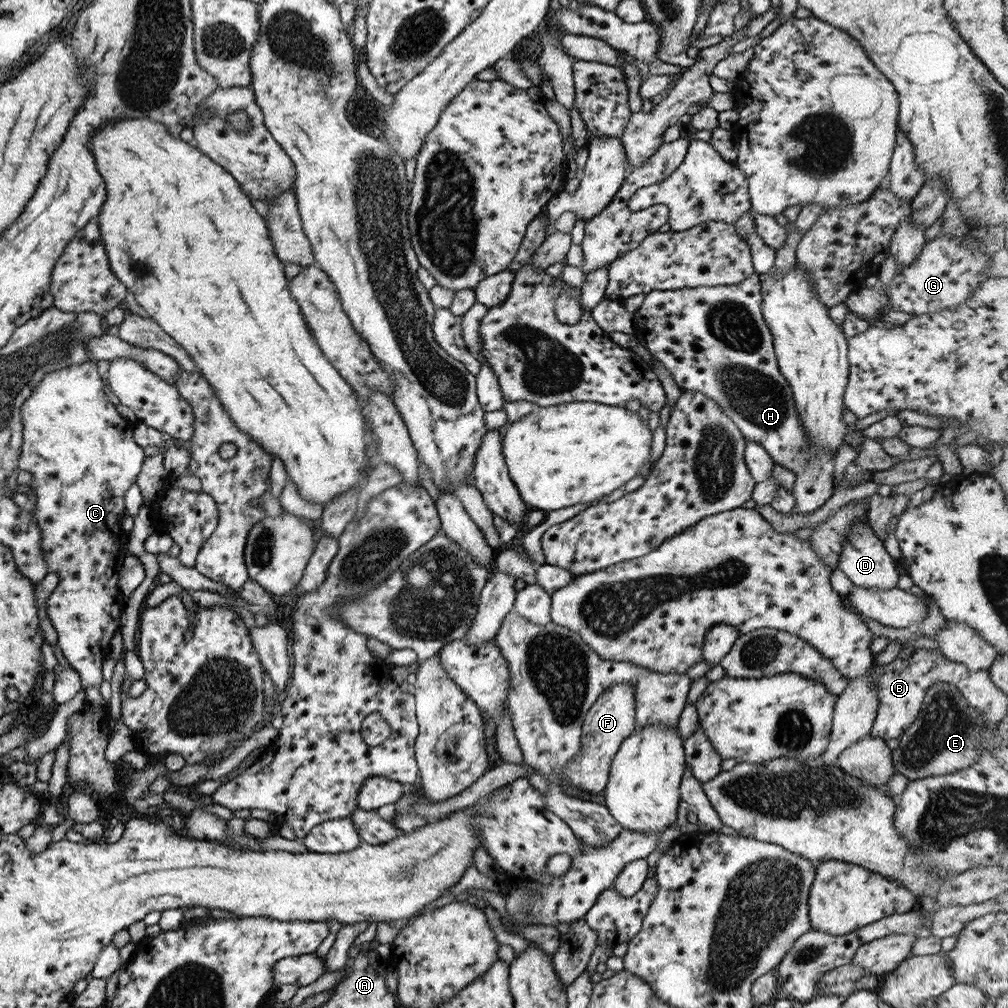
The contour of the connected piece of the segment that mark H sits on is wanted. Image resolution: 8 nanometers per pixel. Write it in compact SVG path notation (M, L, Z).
M753 273L739 284L697 286L671 290L655 289L644 293L641 306L634 312L633 336L643 344L649 355L659 361L683 391L701 391L713 399L741 431L747 441L753 441L798 479L793 485L794 513L811 512L819 508L831 495L834 456L825 449L815 452L808 445L808 436L800 427L800 418L793 406L792 390L779 372L772 348L772 336L762 317L760 276Z

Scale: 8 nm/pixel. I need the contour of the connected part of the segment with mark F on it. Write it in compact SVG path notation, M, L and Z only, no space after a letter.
M617 684L601 694L592 702L581 725L580 751L570 758L562 768L564 778L591 794L601 794L605 788L611 759L624 738L627 738L635 726L634 692L629 684Z

